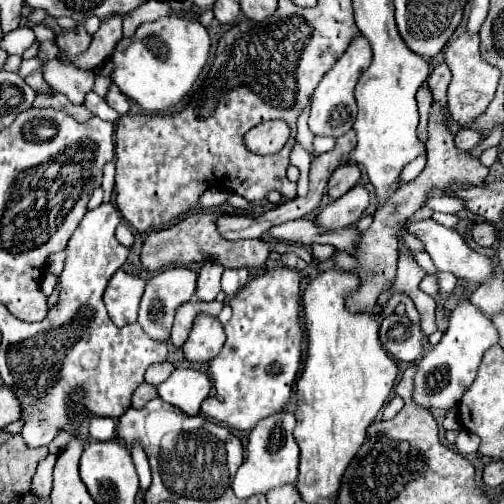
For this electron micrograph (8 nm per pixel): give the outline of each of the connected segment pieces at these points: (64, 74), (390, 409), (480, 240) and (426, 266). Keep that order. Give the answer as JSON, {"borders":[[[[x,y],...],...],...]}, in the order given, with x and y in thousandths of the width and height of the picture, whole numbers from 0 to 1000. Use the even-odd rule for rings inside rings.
{"borders":[[[[46,119],[38,131],[38,151],[54,155],[62,143],[81,143],[89,163],[109,175],[113,183],[125,183],[145,206],[169,206],[169,187],[185,179],[185,143],[157,139],[149,131],[125,131],[125,123],[109,119]]],[[[784,786],[784,790],[760,810],[760,833],[776,833],[776,829],[800,810],[800,802],[804,802],[804,798],[800,798],[792,786]]],[[[954,440],[954,444],[942,444],[942,448],[938,448],[935,468],[938,468],[938,476],[942,476],[950,488],[970,492],[970,488],[982,480],[982,452],[978,452],[970,440]]],[[[845,498],[821,500],[819,506],[825,520],[839,532],[839,536],[843,536],[847,544],[865,544],[871,540]]]]}

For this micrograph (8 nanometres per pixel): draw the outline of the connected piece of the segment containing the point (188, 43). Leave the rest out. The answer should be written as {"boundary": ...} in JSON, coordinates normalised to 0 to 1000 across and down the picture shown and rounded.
{"boundary":[[[351,32],[288,44],[268,60],[260,75],[240,75],[232,83],[232,95],[216,115],[224,123],[220,159],[288,222],[331,218],[379,179],[399,135],[411,127],[415,95],[415,67],[395,44],[363,40]]]}

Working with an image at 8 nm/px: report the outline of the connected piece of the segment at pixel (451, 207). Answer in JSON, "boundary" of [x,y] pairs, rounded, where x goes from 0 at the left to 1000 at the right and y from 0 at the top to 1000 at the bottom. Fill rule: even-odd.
{"boundary":[[[879,389],[879,393],[851,393],[839,409],[863,417],[863,421],[891,421],[891,425],[903,425],[911,417],[919,417],[919,401],[903,397],[903,393],[891,393],[891,389]]]}

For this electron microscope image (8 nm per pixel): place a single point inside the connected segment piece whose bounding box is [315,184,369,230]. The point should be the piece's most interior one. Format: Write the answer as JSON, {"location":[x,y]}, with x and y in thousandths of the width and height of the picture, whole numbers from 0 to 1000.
{"location":[683,421]}

